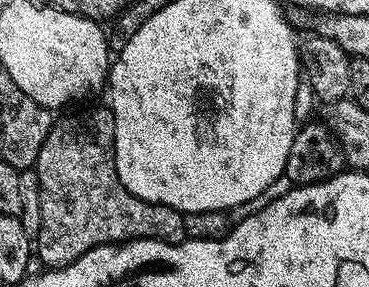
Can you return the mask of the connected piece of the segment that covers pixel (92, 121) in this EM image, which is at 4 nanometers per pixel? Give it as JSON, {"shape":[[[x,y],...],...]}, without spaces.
{"shape":[[[107,105],[96,106],[93,110],[84,110],[81,114],[68,114],[64,119],[53,121],[52,131],[46,136],[42,148],[36,157],[36,178],[40,181],[40,230],[34,236],[34,254],[37,259],[41,258],[48,268],[59,268],[69,266],[74,260],[78,260],[86,252],[90,252],[96,246],[105,244],[119,244],[122,242],[131,242],[133,238],[153,238],[159,242],[183,242],[184,234],[184,214],[181,211],[163,206],[157,202],[144,202],[138,196],[134,196],[126,187],[120,183],[120,177],[116,174],[116,137],[114,136],[114,116]]]}

